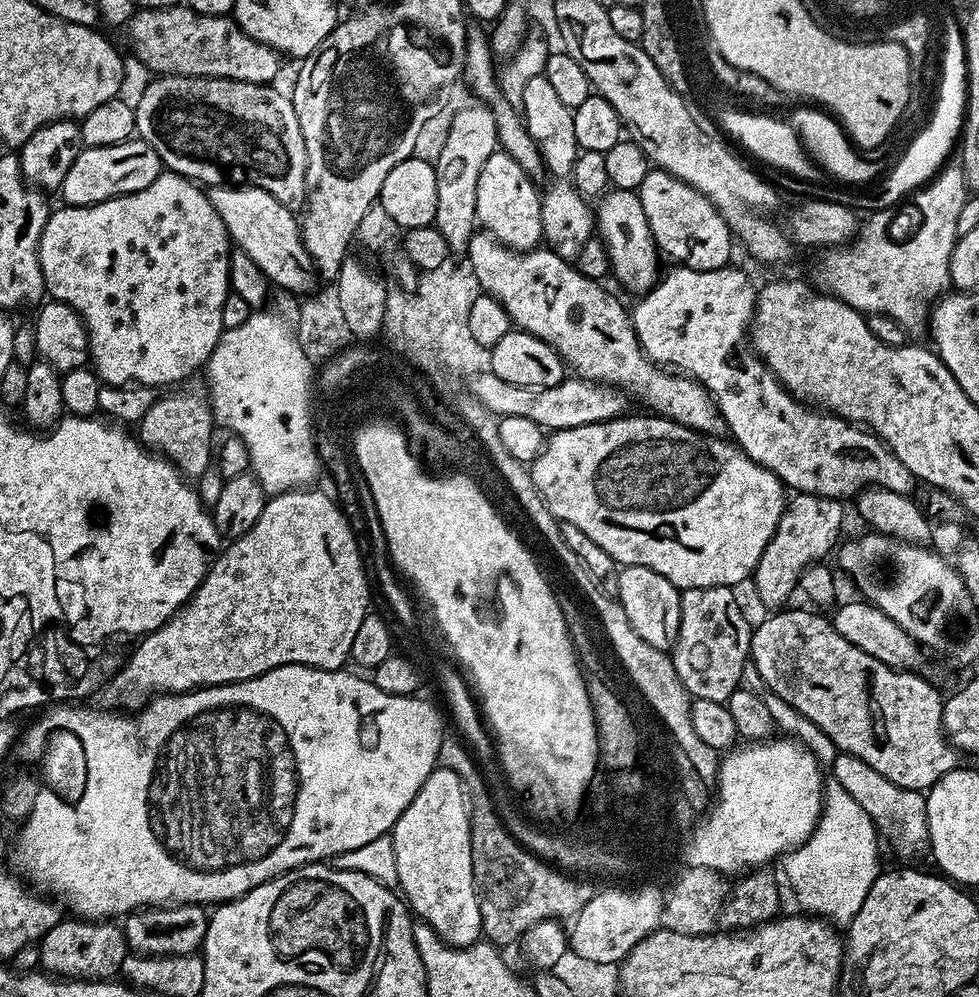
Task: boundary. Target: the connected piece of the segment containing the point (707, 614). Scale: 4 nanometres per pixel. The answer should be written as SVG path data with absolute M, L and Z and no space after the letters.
M702 586L681 591L678 638L670 655L689 696L719 704L728 701L730 694L741 687L743 667L752 650L752 629L738 610L731 587Z

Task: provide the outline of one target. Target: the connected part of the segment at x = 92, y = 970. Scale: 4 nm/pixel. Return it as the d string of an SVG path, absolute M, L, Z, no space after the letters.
M61 918L54 930L46 930L39 948L39 967L45 973L66 980L111 981L120 976L122 962L130 955L123 927L112 920Z

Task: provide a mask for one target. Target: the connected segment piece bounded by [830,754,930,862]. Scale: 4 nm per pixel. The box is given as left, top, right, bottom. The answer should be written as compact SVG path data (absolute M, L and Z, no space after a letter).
M847 754L837 755L830 765L830 776L838 782L838 786L842 786L842 790L846 790L846 794L850 794L850 798L854 798L854 802L858 802L858 806L862 806L862 810L866 810L866 814L870 814L879 835L892 843L898 855L908 859L905 861L916 862L919 856L929 855L928 819L924 809L926 796L923 791L898 786L890 782L890 778L882 778L874 766L866 766L862 758Z

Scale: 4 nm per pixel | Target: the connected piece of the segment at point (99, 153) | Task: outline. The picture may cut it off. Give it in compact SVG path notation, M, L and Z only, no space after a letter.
M129 138L120 144L93 147L81 147L78 158L74 158L74 166L70 166L66 178L62 178L62 186L58 189L65 205L73 208L90 206L98 202L106 202L115 196L125 196L131 192L142 190L154 182L162 171L158 154L145 140Z

